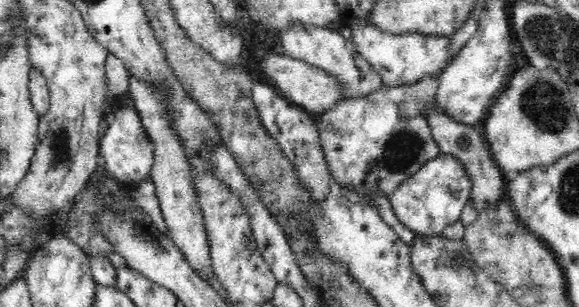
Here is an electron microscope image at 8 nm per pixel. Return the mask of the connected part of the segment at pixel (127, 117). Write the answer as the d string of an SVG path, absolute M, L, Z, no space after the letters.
M120 108L114 122L103 127L99 141L99 155L108 172L112 172L120 184L138 184L148 179L153 166L153 143L146 133L136 108Z

